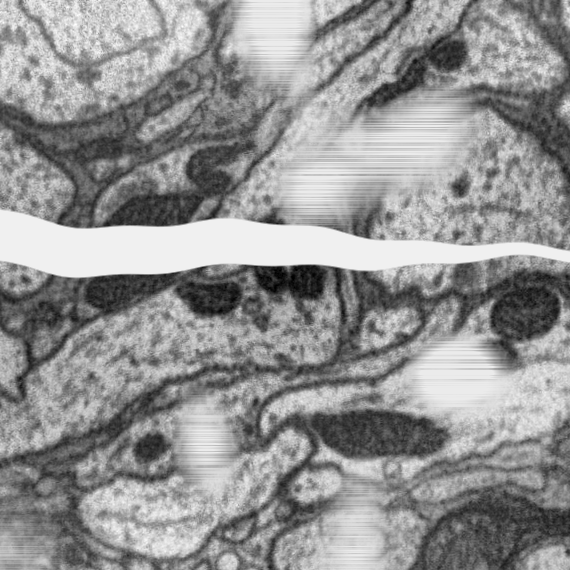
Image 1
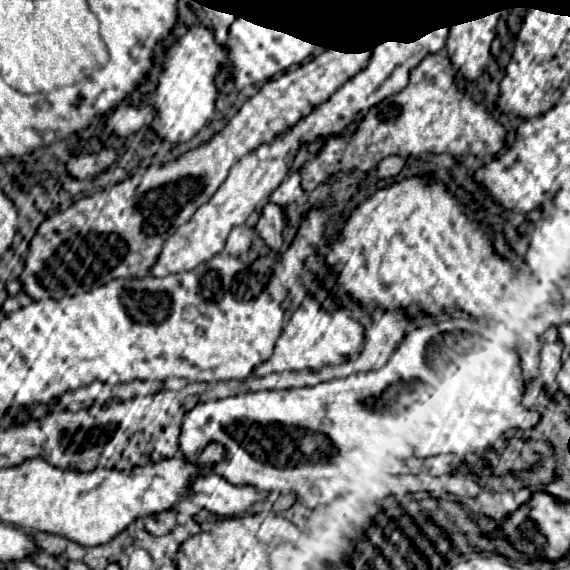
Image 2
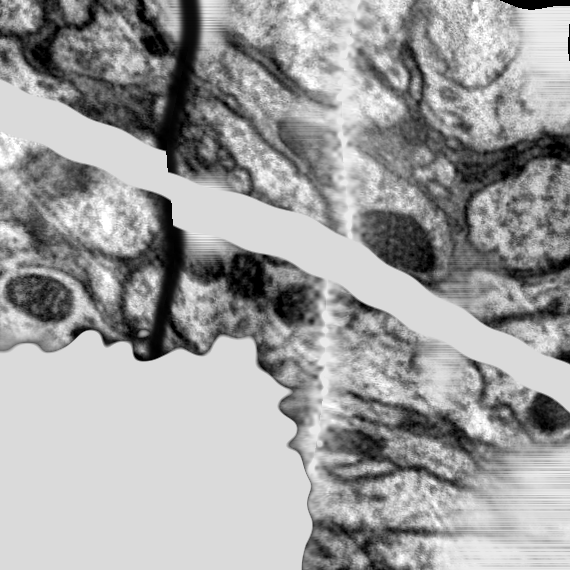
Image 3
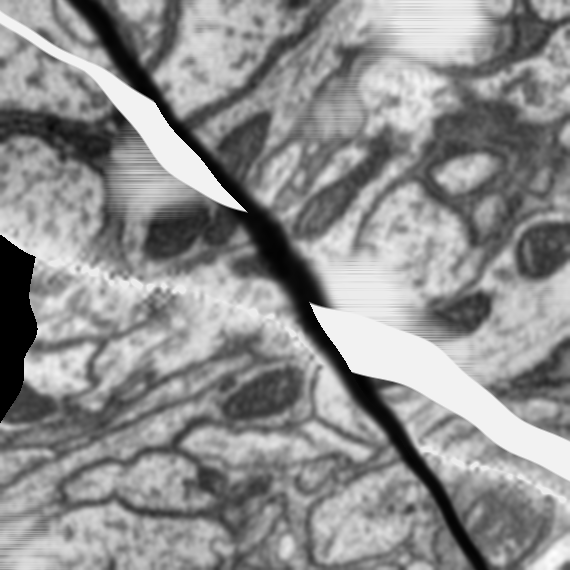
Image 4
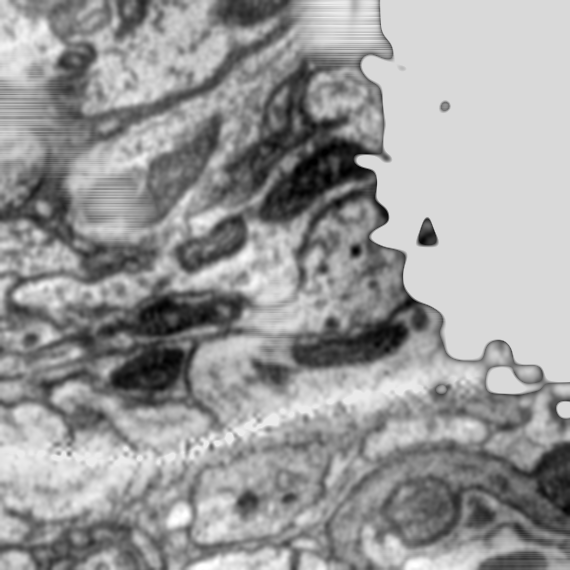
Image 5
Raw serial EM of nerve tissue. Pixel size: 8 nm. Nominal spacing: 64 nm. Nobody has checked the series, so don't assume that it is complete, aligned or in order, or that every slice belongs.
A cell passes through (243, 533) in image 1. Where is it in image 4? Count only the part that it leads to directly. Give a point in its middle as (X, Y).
(315, 473)

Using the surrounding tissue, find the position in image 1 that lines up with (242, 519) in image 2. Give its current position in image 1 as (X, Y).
(323, 509)

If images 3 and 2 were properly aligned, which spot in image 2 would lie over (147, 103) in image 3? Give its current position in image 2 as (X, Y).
(385, 172)

